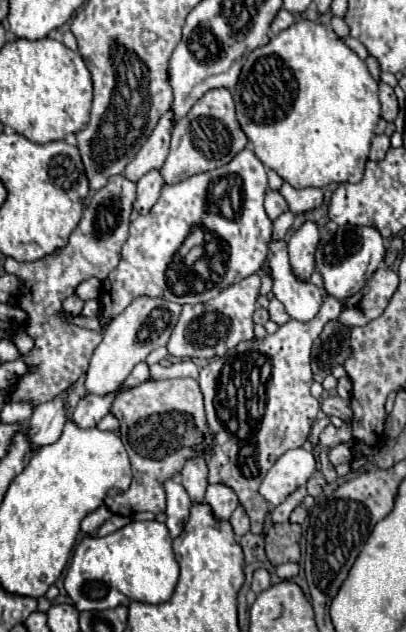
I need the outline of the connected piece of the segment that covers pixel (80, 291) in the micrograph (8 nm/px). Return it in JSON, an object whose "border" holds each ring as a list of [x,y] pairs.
{"border":[[[89,278],[85,282],[81,282],[75,290],[75,294],[81,298],[81,300],[93,300],[101,294],[101,282],[97,278]]]}

